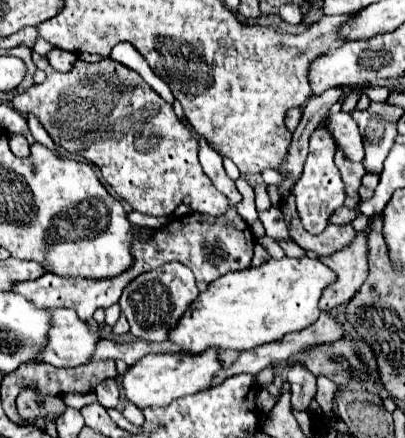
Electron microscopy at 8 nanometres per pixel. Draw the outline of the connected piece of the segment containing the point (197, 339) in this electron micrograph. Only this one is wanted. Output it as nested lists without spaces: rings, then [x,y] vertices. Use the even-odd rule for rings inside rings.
[[[287,256],[283,260],[269,260],[257,268],[229,272],[197,296],[179,320],[179,326],[171,332],[169,342],[199,354],[207,348],[243,352],[281,340],[285,334],[303,330],[319,318],[319,296],[335,280],[335,272],[321,260]]]

